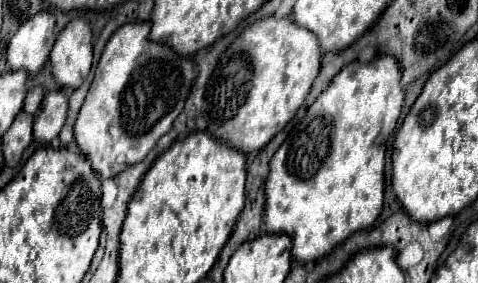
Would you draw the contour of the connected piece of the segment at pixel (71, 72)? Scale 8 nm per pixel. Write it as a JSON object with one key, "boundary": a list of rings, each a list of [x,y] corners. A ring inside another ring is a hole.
{"boundary":[[[74,18],[58,34],[50,52],[54,80],[60,88],[76,90],[92,66],[92,30],[86,20]]]}

